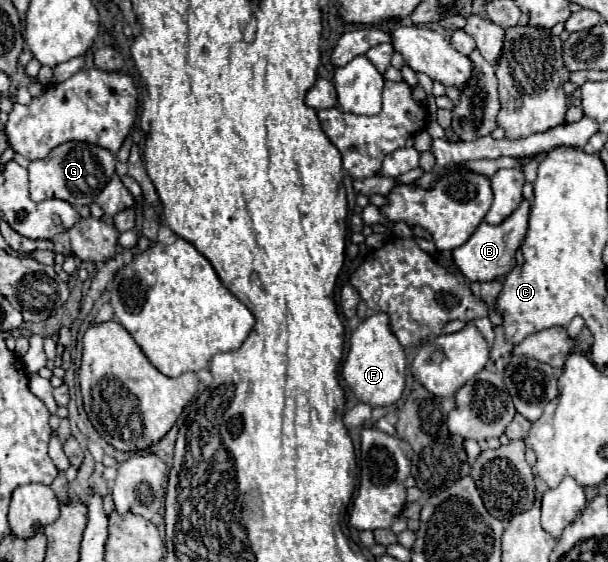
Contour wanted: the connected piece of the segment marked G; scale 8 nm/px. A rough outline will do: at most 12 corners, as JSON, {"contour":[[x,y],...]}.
{"contour":[[65,142],[29,164],[31,200],[75,208],[115,174],[115,156]]}

